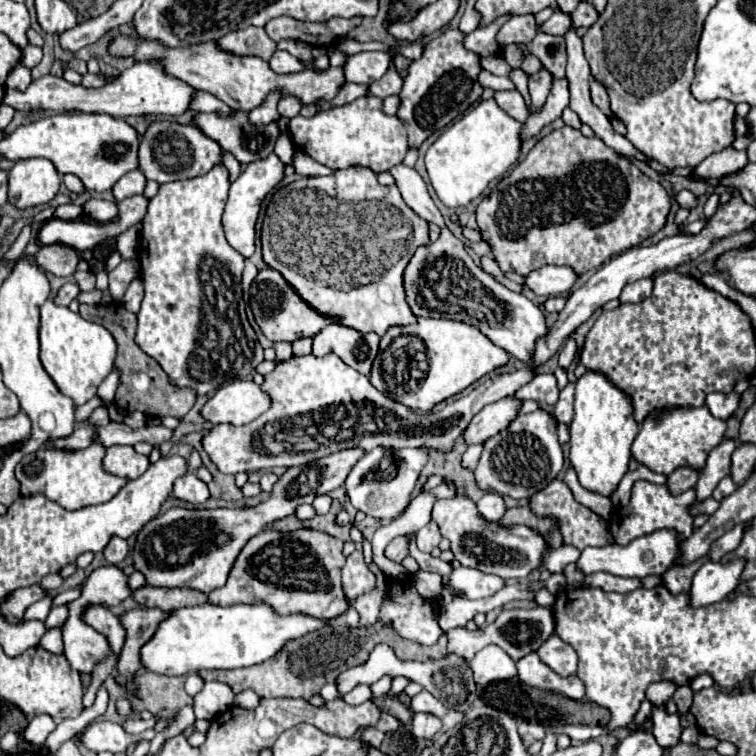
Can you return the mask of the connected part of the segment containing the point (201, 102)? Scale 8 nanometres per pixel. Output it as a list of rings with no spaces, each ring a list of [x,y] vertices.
[[[199,92],[199,100],[195,100],[195,104],[191,104],[191,110],[197,110],[197,112],[215,112],[215,114],[221,114],[221,116],[233,116],[235,110],[229,108],[225,102],[207,94],[207,92]]]

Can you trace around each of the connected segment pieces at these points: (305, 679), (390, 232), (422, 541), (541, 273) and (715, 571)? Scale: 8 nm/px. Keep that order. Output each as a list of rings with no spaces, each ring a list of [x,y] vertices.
[[[375,622],[373,628],[363,632],[363,628],[347,628],[347,626],[327,626],[319,632],[311,632],[311,636],[303,636],[303,640],[293,640],[291,644],[285,644],[271,660],[251,666],[251,668],[235,668],[235,670],[199,670],[197,674],[205,680],[217,680],[231,686],[235,694],[251,688],[261,698],[305,698],[309,700],[313,694],[319,694],[321,686],[337,678],[343,670],[359,666],[367,662],[371,650],[377,644],[387,644],[393,648],[395,656],[399,660],[437,660],[439,656],[447,654],[447,636],[443,634],[433,646],[415,644],[409,640],[403,640],[401,636],[395,636],[391,628],[379,628],[379,622]]]
[[[351,166],[329,176],[311,176],[279,188],[265,210],[261,244],[263,260],[277,270],[309,304],[327,316],[343,316],[341,324],[383,336],[389,326],[407,326],[417,318],[403,296],[403,270],[415,248],[429,244],[429,226],[401,198],[397,186],[381,186],[371,168]]]
[[[433,520],[417,532],[417,546],[421,552],[431,552],[439,542],[441,542],[441,532]]]
[[[543,266],[527,276],[527,286],[537,296],[565,296],[577,280],[579,274],[571,266]]]
[[[707,560],[693,578],[691,586],[691,606],[701,608],[723,600],[729,592],[733,592],[741,582],[741,572],[745,568],[745,560],[729,560],[729,562],[713,562]]]

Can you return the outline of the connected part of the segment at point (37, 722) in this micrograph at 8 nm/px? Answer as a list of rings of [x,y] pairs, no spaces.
[[[39,714],[35,718],[31,718],[27,730],[25,730],[25,740],[33,742],[33,744],[43,744],[45,738],[49,736],[49,732],[55,730],[55,722],[51,716],[47,714]]]

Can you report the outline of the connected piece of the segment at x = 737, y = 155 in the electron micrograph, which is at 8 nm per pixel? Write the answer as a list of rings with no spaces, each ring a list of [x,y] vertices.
[[[725,148],[723,152],[711,154],[695,168],[695,178],[709,180],[709,178],[723,178],[731,176],[747,166],[747,152],[737,152],[733,148]]]

